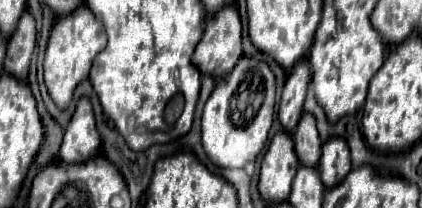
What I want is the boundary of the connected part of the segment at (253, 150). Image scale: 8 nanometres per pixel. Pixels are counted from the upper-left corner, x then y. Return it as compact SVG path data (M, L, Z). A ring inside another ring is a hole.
M240 58L230 82L216 86L204 106L202 144L210 160L220 168L244 168L262 152L274 118L274 74L268 64L254 58Z

